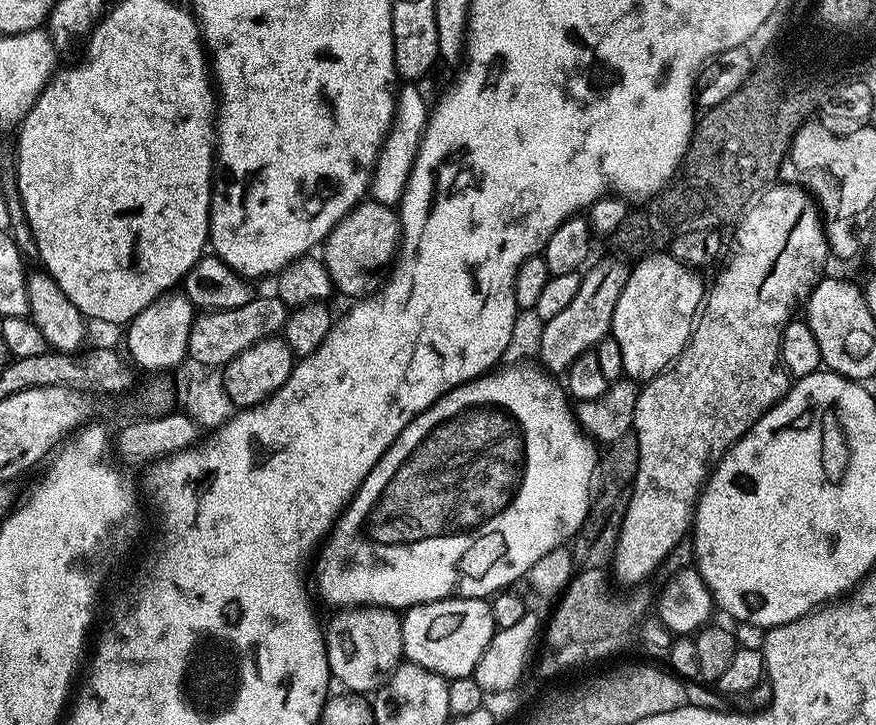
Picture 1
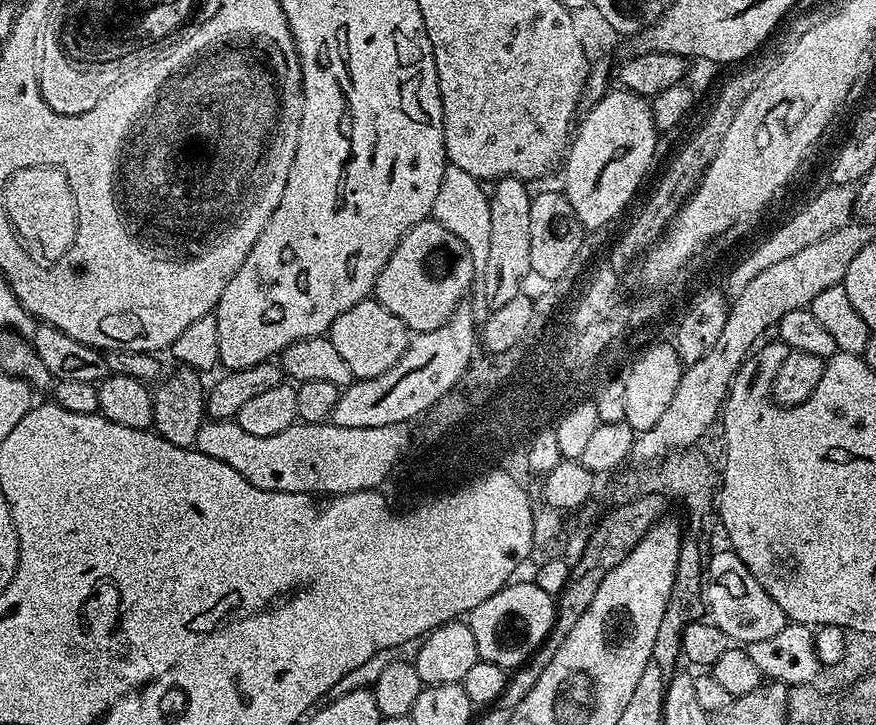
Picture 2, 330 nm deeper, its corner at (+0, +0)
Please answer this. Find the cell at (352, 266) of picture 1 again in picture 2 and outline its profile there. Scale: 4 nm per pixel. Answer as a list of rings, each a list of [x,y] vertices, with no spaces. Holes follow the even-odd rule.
[[[438,221],[418,222],[398,242],[376,279],[374,298],[413,333],[438,330],[451,318],[472,284],[472,255]]]

